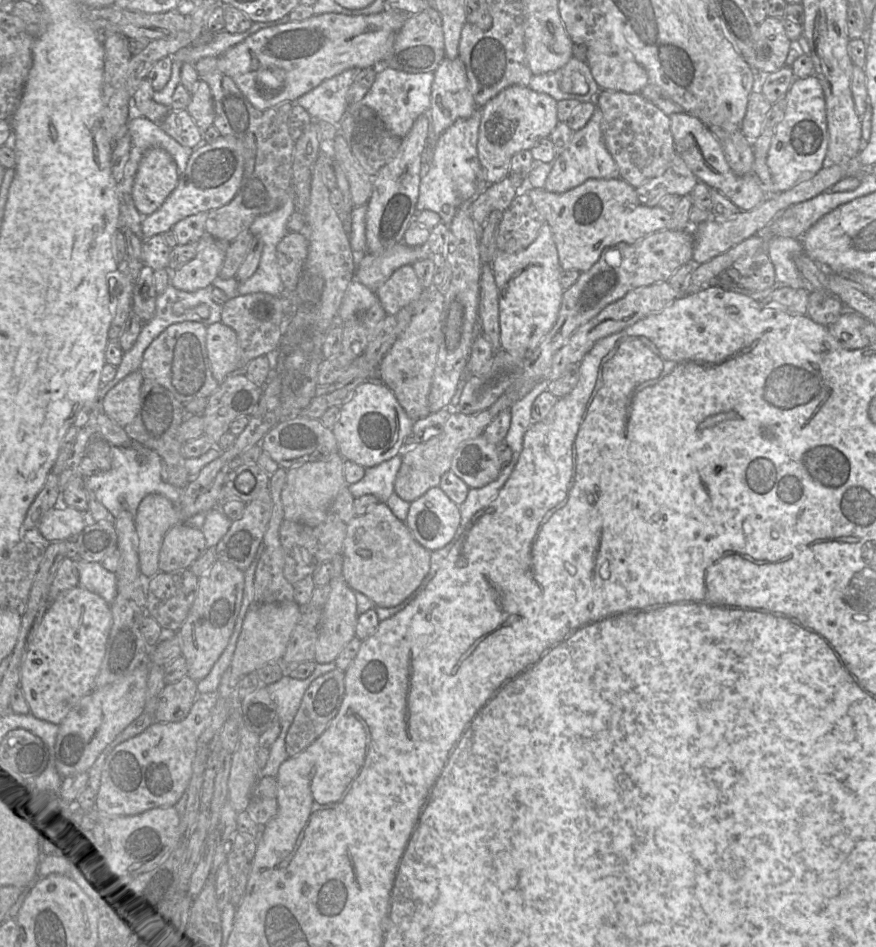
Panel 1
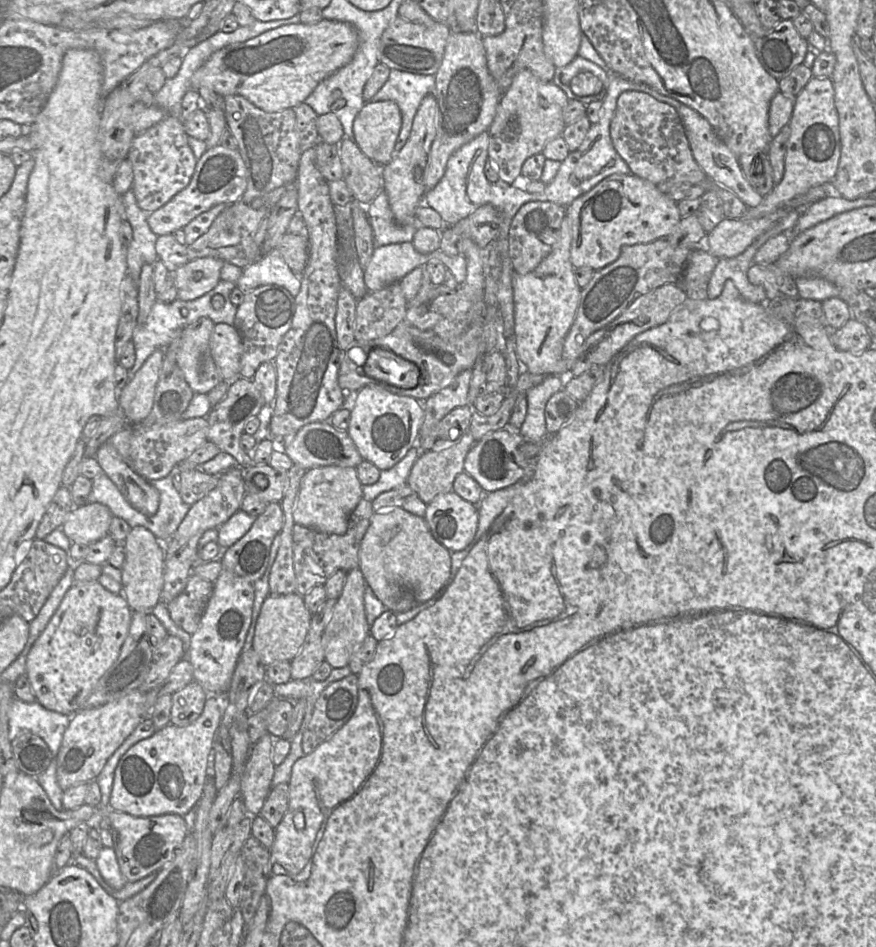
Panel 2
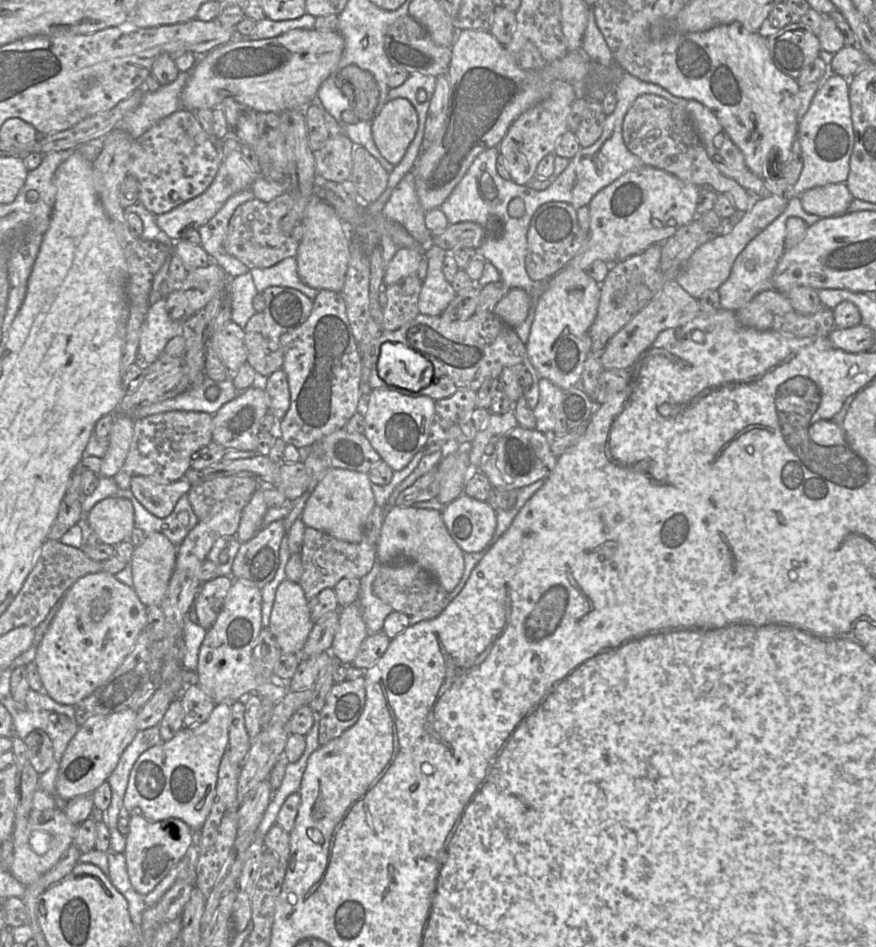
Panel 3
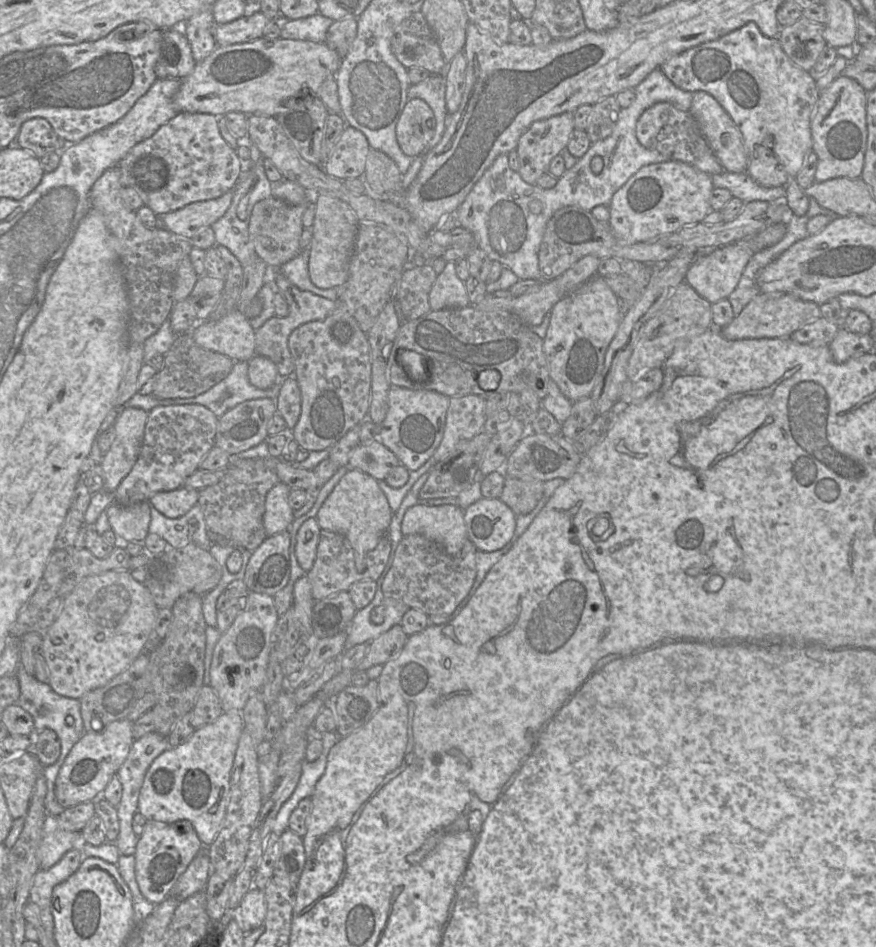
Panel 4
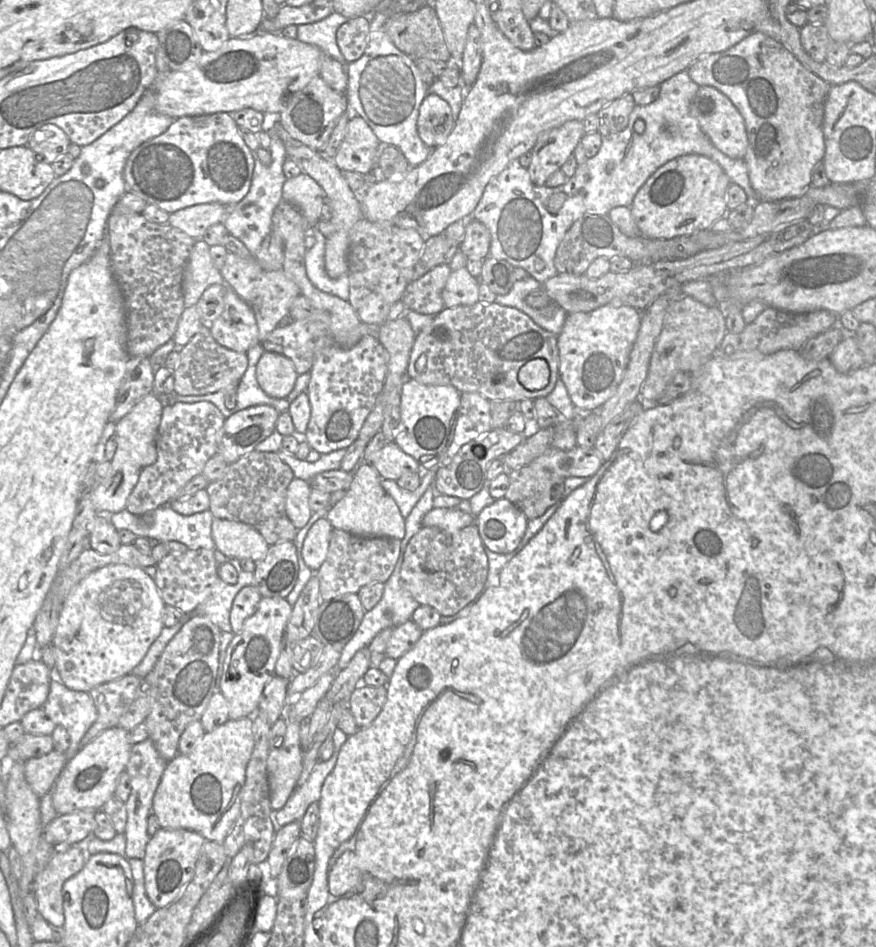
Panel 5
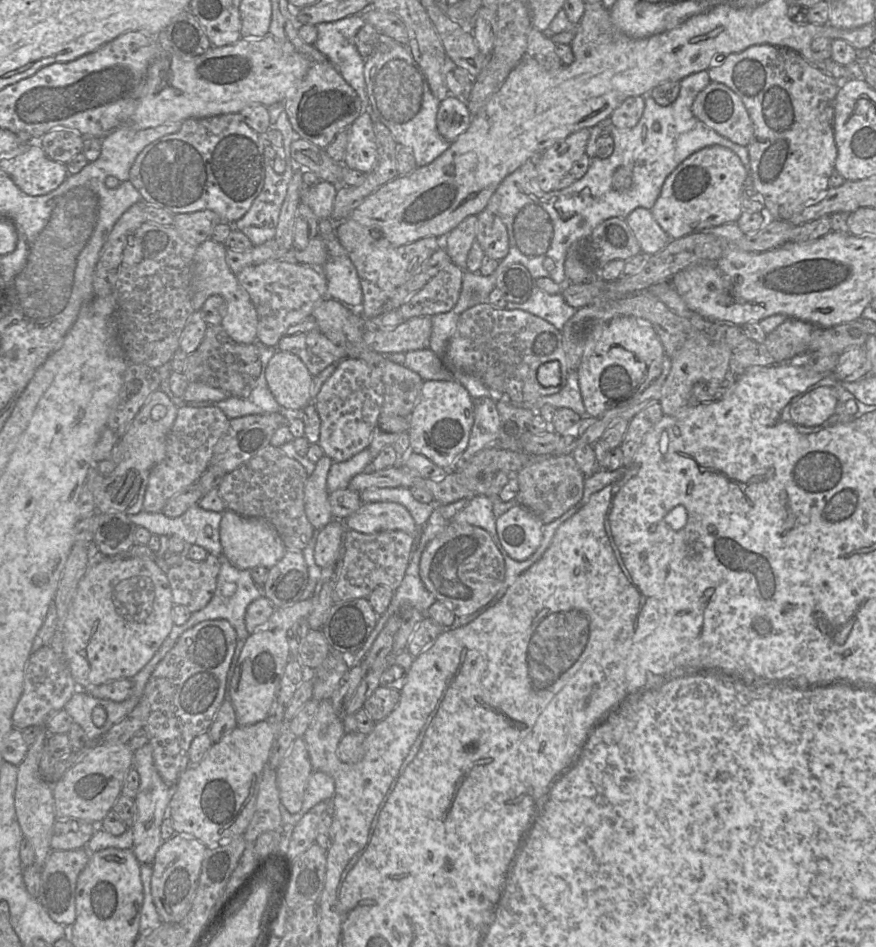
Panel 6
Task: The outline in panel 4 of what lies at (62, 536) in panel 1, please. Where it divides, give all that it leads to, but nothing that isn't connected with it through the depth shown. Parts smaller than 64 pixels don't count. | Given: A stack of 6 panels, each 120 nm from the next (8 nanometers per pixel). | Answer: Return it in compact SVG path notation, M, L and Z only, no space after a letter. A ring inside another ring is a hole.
M140 502L132 505L119 505L114 503L104 512L117 536L127 542L142 542L149 534L151 521L151 505L149 502Z

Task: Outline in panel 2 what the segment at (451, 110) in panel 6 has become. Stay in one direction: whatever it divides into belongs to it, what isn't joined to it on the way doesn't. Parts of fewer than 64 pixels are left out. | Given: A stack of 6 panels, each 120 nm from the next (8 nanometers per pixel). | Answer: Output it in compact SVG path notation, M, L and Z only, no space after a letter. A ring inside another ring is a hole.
M391 100L366 102L354 119L352 140L371 160L380 165L385 165L396 154L394 148L401 124L401 112L395 102Z

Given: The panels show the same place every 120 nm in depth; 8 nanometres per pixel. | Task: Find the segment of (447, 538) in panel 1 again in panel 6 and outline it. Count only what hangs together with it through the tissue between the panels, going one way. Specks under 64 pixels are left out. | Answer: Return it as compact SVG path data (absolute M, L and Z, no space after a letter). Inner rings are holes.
M518 504L496 518L498 540L508 556L517 561L529 559L539 548L543 538L544 523L529 509Z

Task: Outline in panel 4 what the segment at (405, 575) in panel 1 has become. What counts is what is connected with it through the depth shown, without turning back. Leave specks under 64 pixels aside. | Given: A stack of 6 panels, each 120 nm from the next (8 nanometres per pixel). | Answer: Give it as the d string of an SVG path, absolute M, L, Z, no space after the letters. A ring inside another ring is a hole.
M459 505L412 506L403 516L401 532L423 535L448 554L457 555L467 539L464 510Z

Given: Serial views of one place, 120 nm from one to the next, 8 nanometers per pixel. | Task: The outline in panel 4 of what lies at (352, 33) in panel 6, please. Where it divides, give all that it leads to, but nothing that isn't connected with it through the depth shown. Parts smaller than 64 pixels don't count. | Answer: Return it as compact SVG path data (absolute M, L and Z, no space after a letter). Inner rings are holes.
M319 12L299 19L281 19L280 38L325 43L333 21Z

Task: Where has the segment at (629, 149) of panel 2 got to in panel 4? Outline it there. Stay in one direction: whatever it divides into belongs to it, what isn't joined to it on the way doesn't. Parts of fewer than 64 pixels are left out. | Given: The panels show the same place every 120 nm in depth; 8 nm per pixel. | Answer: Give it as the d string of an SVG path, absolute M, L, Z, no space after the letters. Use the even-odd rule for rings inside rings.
M658 102L645 110L638 119L635 130L642 146L658 151L669 160L684 162L710 176L725 171L691 113L682 111L671 103Z

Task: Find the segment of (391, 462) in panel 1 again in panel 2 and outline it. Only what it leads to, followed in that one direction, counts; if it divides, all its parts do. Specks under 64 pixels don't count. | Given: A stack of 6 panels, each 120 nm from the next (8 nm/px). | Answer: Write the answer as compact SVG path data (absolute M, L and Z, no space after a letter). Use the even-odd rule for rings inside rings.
M413 447L393 467L381 470L378 481L372 485L362 485L363 498L367 501L374 500L378 495L406 484L410 470L422 449Z

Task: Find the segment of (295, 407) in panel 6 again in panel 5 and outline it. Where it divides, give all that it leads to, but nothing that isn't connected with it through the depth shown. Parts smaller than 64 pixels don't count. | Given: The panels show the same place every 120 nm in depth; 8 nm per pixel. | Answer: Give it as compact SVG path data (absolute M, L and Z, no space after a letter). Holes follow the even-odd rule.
M265 351L256 366L259 386L273 398L287 397L297 377L292 360L281 354Z

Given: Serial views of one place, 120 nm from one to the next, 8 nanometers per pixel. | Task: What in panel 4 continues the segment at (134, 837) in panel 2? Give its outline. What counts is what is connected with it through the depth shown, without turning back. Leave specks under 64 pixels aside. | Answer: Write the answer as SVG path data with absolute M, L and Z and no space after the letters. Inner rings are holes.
M147 820L133 855L136 880L143 896L155 905L167 899L171 895L175 883L202 846L204 846L203 843L188 820L170 824Z

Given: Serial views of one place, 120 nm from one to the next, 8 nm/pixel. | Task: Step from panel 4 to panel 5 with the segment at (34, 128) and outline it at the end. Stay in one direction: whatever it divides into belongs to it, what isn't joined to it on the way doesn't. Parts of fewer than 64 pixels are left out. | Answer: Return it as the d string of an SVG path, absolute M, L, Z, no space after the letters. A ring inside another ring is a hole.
M45 124L34 131L27 143L38 160L52 164L68 153L71 142L66 133L54 124Z

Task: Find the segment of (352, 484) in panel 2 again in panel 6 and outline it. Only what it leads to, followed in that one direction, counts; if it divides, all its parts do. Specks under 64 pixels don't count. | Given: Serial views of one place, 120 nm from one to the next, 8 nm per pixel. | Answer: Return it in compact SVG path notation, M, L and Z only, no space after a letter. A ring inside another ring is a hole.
M393 502L364 503L342 522L348 529L363 534L400 530L414 538L420 528L403 505Z

